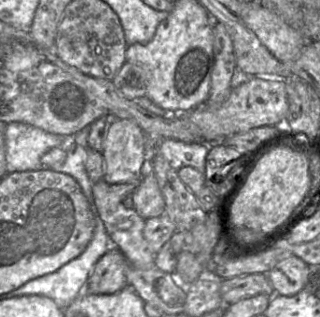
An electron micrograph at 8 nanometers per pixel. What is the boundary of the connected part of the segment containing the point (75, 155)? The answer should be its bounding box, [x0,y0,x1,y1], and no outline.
[44,138,94,209]

